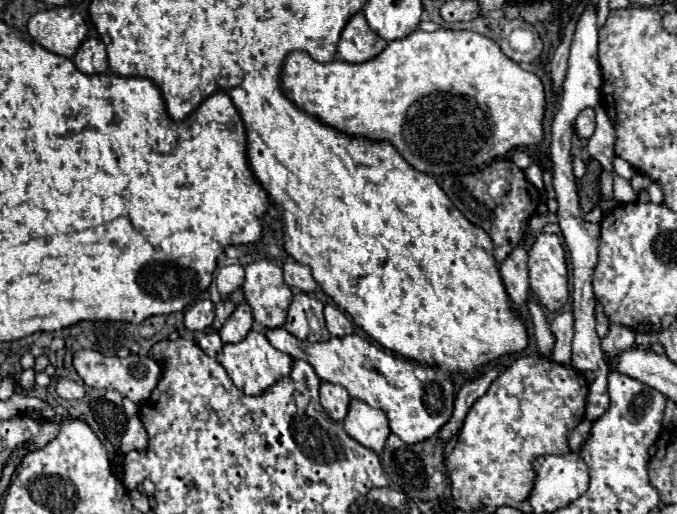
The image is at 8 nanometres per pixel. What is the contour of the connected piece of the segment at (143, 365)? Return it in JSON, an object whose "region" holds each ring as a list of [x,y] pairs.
{"region":[[[78,349],[72,357],[72,363],[74,363],[76,373],[82,377],[82,381],[88,387],[104,389],[104,391],[116,389],[122,397],[128,397],[134,403],[146,401],[150,397],[150,393],[156,389],[158,379],[160,379],[160,367],[152,357],[148,357],[146,361],[142,361],[138,355],[128,355],[128,357],[120,359],[120,357],[106,357],[92,349]]]}

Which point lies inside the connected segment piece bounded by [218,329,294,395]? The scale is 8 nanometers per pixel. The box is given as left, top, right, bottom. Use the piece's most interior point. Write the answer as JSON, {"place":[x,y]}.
{"place":[254,365]}

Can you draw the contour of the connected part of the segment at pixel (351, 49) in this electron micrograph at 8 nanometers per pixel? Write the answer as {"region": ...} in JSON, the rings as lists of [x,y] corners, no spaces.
{"region":[[[358,11],[342,31],[338,43],[338,55],[342,61],[348,63],[364,63],[376,57],[384,47],[386,41],[368,27],[364,13]]]}

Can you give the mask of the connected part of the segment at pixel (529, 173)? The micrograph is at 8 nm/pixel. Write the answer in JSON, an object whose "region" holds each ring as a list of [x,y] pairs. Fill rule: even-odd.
{"region":[[[536,163],[530,165],[524,173],[526,173],[526,177],[528,177],[530,183],[534,183],[538,189],[544,189],[544,183],[542,183],[542,171],[540,171],[540,167],[538,167]]]}

